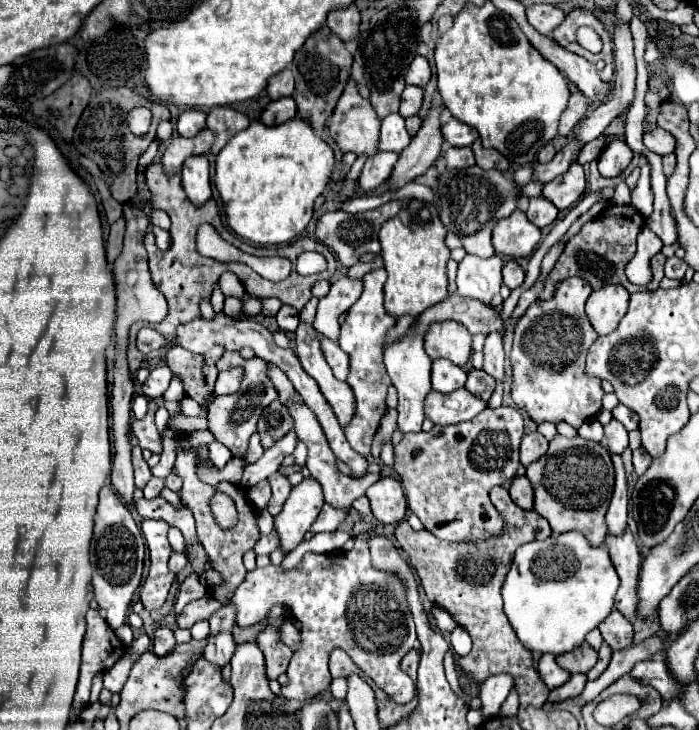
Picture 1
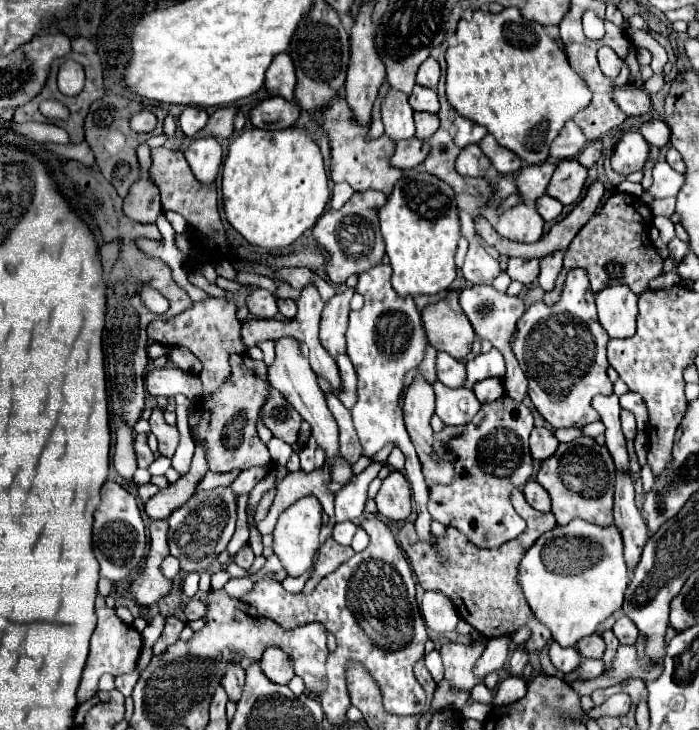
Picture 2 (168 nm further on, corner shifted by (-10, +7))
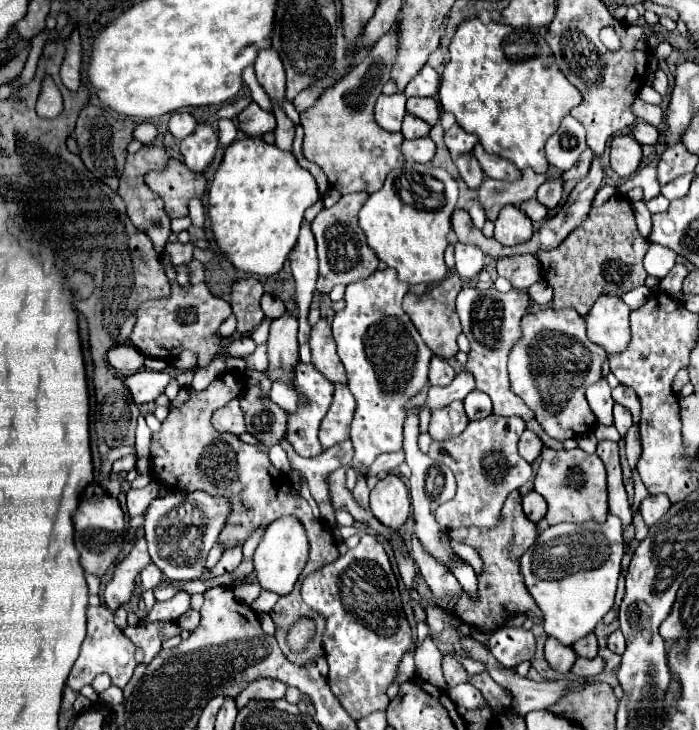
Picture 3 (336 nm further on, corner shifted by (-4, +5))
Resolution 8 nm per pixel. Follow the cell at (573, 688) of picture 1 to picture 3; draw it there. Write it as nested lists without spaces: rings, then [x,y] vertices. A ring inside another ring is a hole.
[[[598,655],[594,659],[586,659],[586,657],[578,657],[574,667],[572,667],[572,673],[586,679],[586,677],[596,677],[598,673],[602,673],[606,667],[606,661]]]

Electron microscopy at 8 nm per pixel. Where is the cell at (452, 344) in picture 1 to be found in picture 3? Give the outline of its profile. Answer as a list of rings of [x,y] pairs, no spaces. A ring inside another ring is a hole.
[[[448,275],[446,279],[442,279],[440,283],[436,283],[430,291],[422,293],[422,295],[414,295],[414,293],[406,293],[402,309],[408,313],[408,317],[412,319],[414,327],[418,329],[418,333],[422,335],[424,343],[442,359],[450,359],[458,353],[458,345],[456,345],[456,337],[462,333],[460,327],[460,319],[456,315],[454,303],[456,303],[456,295],[460,293],[460,289],[464,287],[462,279],[458,275]]]

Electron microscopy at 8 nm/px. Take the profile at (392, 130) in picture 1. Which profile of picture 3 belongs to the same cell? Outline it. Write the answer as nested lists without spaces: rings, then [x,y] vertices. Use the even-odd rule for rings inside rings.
[[[402,93],[396,95],[380,95],[376,101],[376,123],[388,131],[400,131],[402,119],[406,115],[406,97]]]

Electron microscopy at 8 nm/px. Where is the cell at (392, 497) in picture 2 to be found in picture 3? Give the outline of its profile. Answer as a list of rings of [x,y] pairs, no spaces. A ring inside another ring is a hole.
[[[396,475],[380,479],[370,491],[370,511],[382,525],[400,529],[410,515],[410,493],[404,481]]]

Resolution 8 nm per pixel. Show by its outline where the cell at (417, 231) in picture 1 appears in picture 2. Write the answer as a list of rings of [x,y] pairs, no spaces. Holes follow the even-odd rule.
[[[416,167],[410,171],[404,171],[400,181],[396,183],[394,191],[388,197],[388,205],[384,205],[378,211],[380,217],[380,229],[382,237],[386,241],[386,255],[390,257],[390,265],[394,269],[392,273],[392,287],[400,297],[406,295],[436,295],[440,291],[448,291],[452,281],[456,279],[456,245],[460,239],[460,221],[458,221],[458,207],[456,197],[450,185],[440,181],[434,175],[424,173],[424,169]]]

